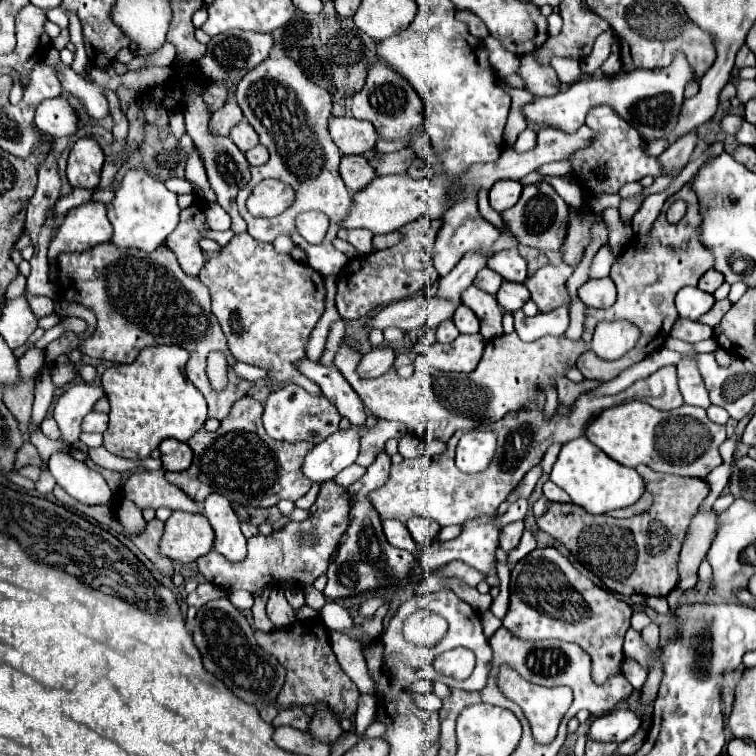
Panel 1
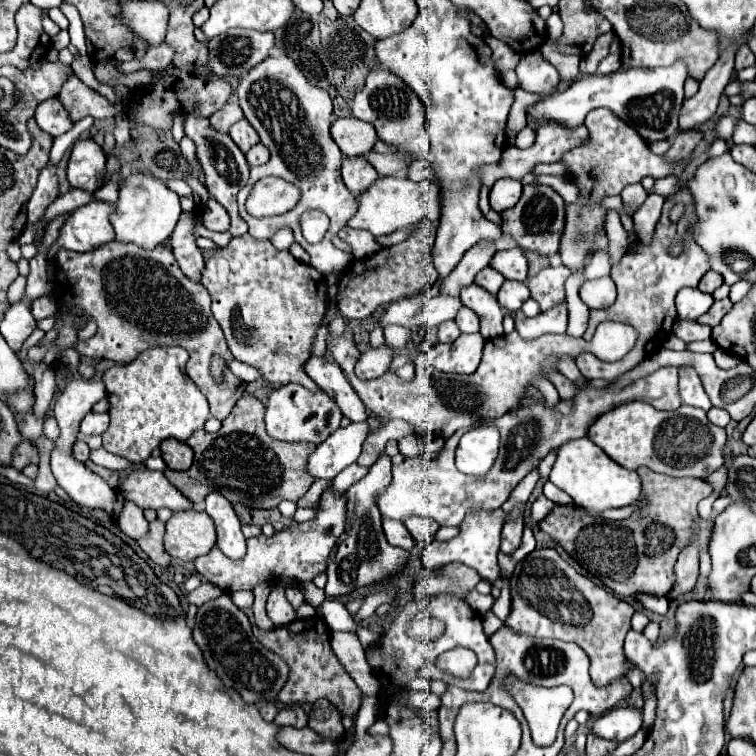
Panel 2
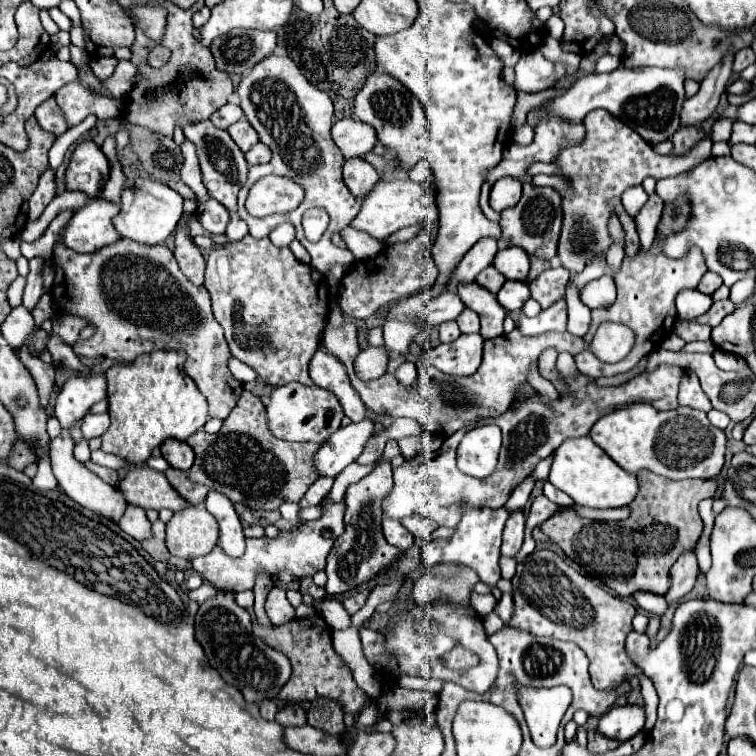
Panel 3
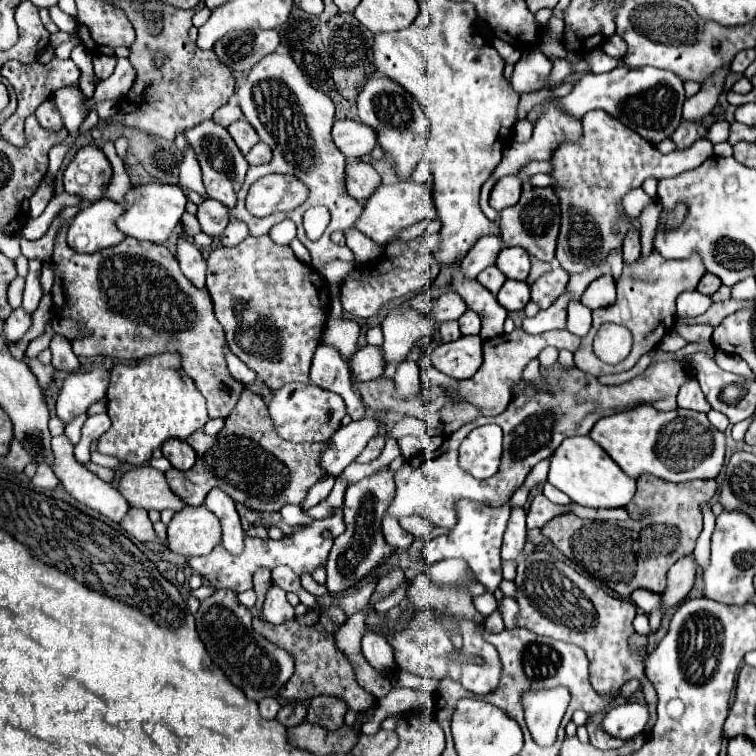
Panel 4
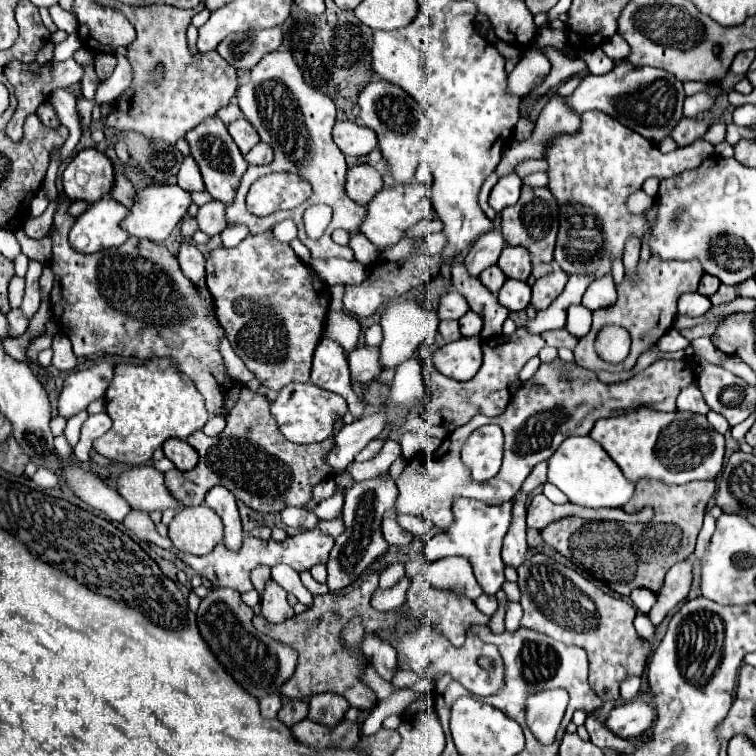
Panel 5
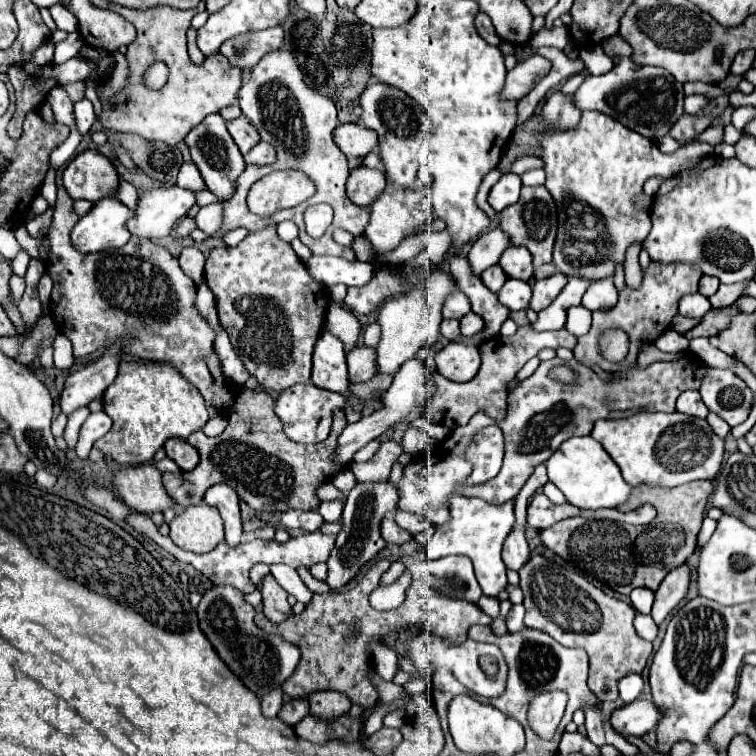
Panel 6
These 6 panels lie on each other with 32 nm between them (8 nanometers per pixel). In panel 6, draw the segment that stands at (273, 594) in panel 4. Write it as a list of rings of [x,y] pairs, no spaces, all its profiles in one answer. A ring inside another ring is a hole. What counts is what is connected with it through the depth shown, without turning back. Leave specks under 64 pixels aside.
[[[266,576],[262,582],[262,604],[264,604],[264,616],[270,622],[282,622],[288,616],[292,616],[292,608],[286,602],[286,590],[272,578]]]

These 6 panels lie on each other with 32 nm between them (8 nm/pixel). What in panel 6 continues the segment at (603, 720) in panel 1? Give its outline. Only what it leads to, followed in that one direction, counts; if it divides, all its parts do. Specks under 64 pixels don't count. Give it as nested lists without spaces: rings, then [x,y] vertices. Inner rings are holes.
[[[634,700],[622,708],[616,708],[610,716],[610,726],[620,736],[644,736],[656,728],[662,712],[650,700]]]

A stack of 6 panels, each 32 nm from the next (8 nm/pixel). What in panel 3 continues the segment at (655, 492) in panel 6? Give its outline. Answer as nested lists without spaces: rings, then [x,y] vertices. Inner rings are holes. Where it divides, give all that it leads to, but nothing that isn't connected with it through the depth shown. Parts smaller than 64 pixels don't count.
[[[646,470],[638,472],[638,480],[640,480],[640,492],[636,500],[630,504],[632,508],[630,518],[624,522],[592,522],[588,518],[578,516],[574,508],[560,508],[540,526],[540,530],[546,536],[550,536],[550,540],[556,542],[570,560],[574,560],[580,568],[584,568],[588,576],[598,578],[622,598],[628,598],[640,590],[662,596],[668,592],[672,564],[684,550],[696,544],[702,532],[698,502],[716,494],[716,484],[712,480],[670,480]]]

